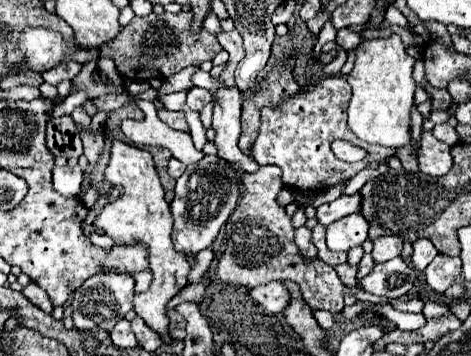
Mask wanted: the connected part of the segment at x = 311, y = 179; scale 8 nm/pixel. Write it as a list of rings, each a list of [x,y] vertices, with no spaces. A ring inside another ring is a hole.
[[[324,77],[292,101],[286,101],[280,107],[262,109],[260,135],[252,147],[254,161],[258,161],[260,165],[278,165],[282,169],[282,183],[286,187],[320,191],[320,187],[332,187],[350,181],[358,171],[362,171],[372,161],[380,161],[394,155],[394,149],[368,145],[354,137],[354,133],[350,133],[346,123],[346,93],[350,93],[350,85],[344,77]],[[336,139],[344,139],[352,145],[366,149],[366,159],[358,163],[340,161],[330,147]]]

